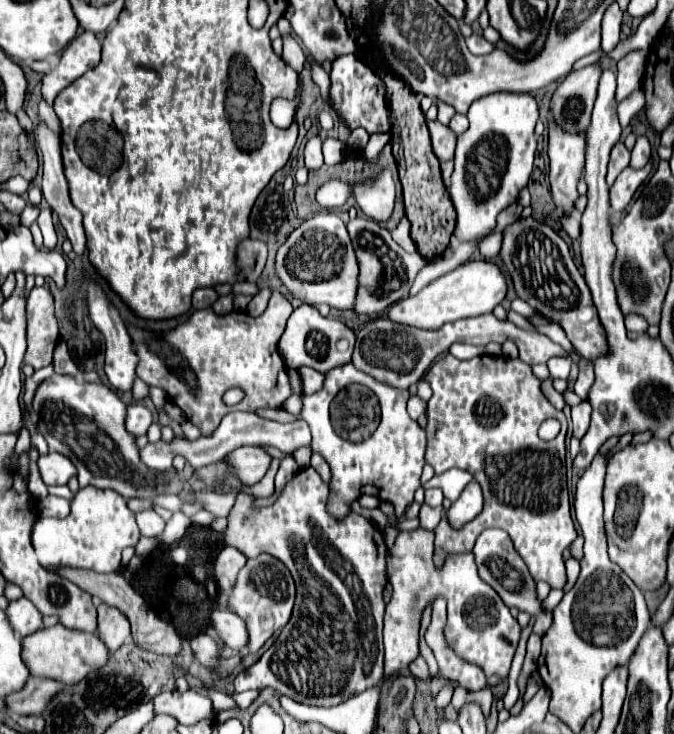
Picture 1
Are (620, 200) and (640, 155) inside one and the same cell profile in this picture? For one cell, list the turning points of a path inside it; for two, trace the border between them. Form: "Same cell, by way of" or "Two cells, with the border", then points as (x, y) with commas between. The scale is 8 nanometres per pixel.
Two cells, with the border (630, 165), (632, 167), (642, 168), (643, 166), (648, 165), (648, 161), (651, 159)

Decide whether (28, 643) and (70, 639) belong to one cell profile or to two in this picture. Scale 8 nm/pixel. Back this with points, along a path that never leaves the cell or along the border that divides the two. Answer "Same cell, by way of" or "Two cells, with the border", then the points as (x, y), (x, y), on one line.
Same cell, by way of (49, 637)

